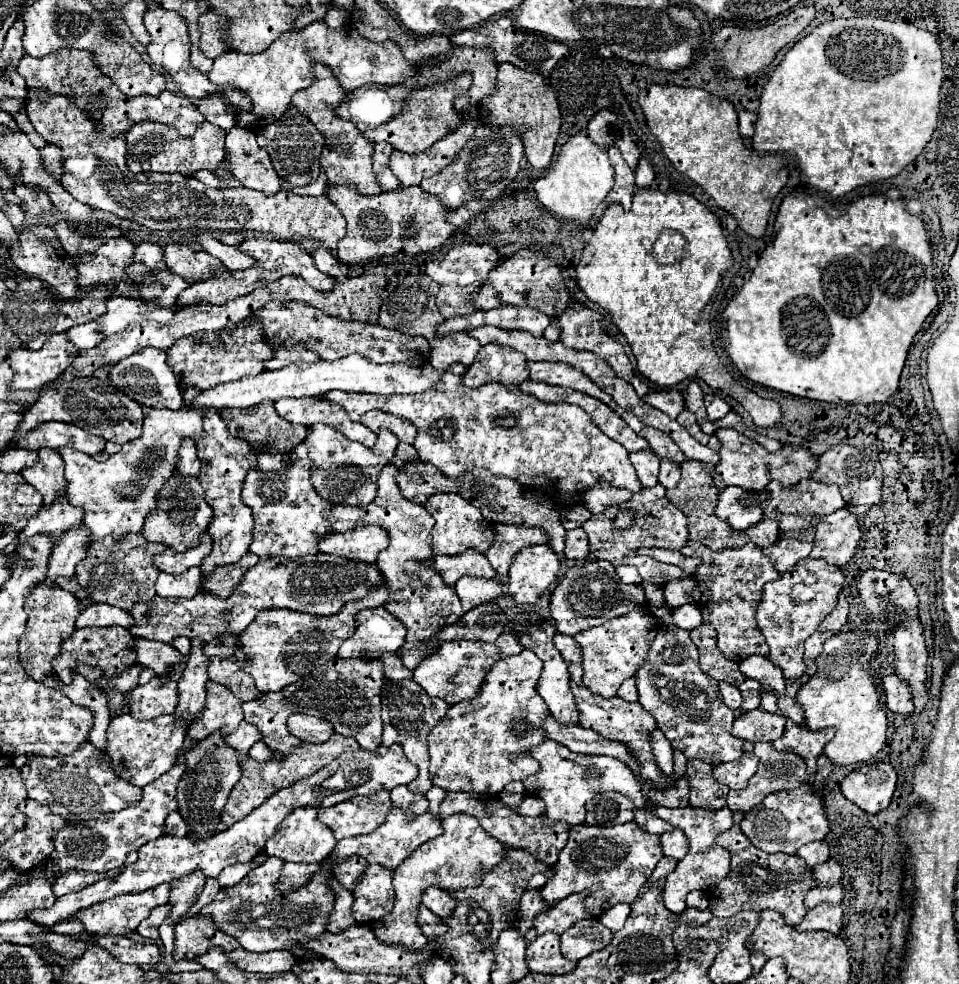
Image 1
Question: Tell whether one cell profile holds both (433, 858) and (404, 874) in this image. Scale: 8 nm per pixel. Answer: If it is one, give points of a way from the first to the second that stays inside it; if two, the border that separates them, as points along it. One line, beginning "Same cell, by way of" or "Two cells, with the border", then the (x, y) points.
Same cell, by way of (418, 867)

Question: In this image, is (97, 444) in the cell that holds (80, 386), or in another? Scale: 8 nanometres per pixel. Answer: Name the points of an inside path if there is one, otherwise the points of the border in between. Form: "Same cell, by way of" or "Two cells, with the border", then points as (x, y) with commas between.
Two cells, with the border (36, 429), (40, 424), (44, 424), (45, 421), (62, 421), (65, 423), (76, 425), (81, 429), (86, 429), (89, 433), (102, 437), (106, 442)

